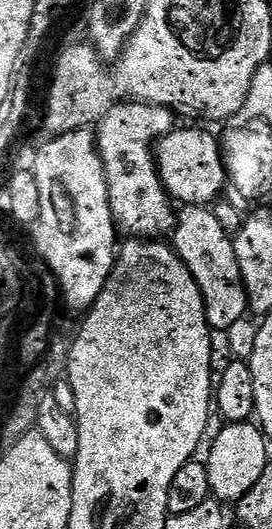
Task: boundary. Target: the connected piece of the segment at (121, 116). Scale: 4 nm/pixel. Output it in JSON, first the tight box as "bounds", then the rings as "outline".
{"bounds":[93,102,177,238],"outline":[[[124,102],[110,108],[97,123],[93,135],[95,146],[99,149],[99,157],[105,170],[107,179],[107,193],[109,194],[109,206],[111,213],[115,216],[115,227],[120,233],[128,232],[131,238],[163,238],[172,231],[177,219],[176,209],[173,201],[163,189],[163,183],[159,177],[159,168],[155,164],[154,147],[162,136],[168,136],[177,127],[175,121],[176,113],[170,108],[160,104],[136,104]]]}

